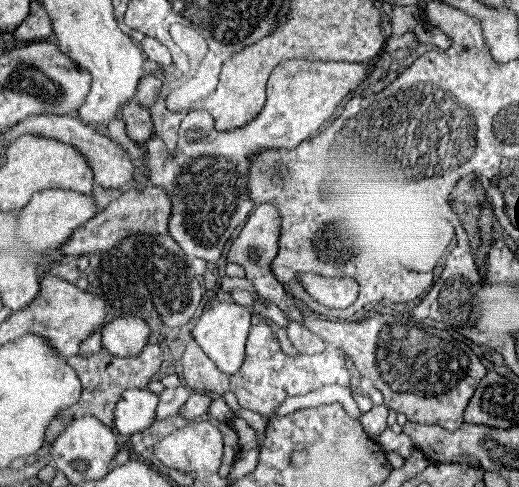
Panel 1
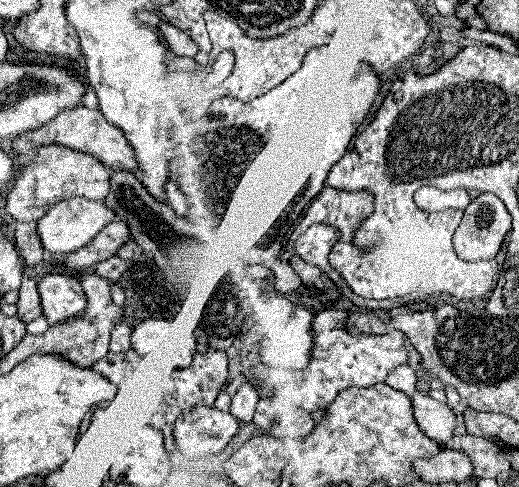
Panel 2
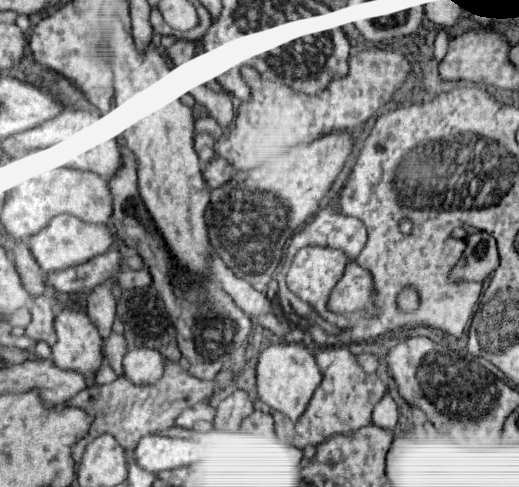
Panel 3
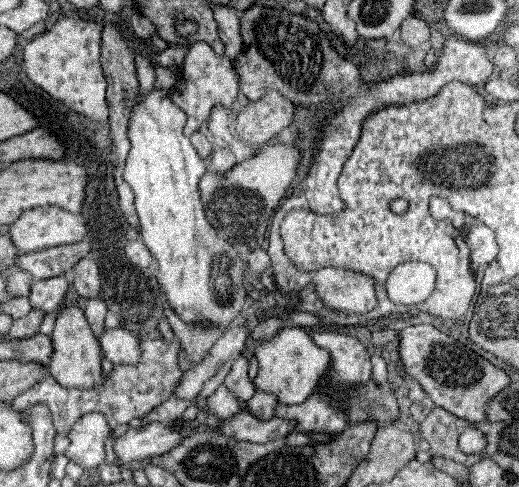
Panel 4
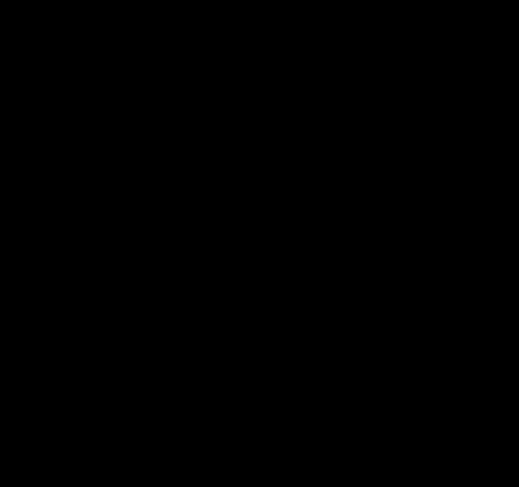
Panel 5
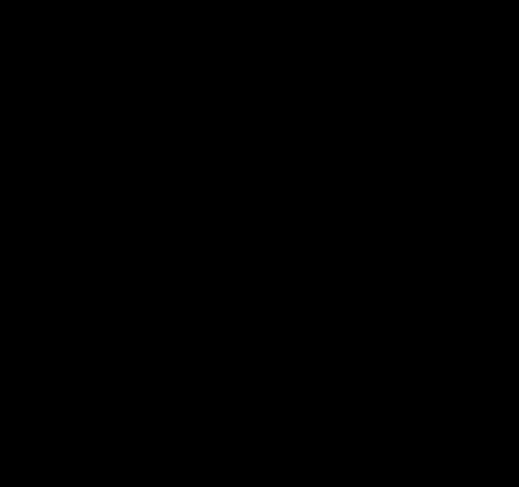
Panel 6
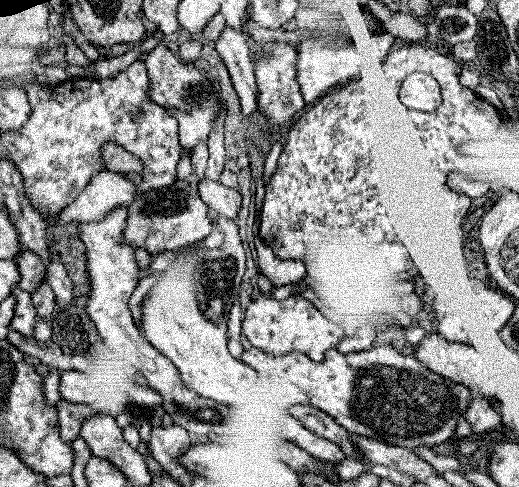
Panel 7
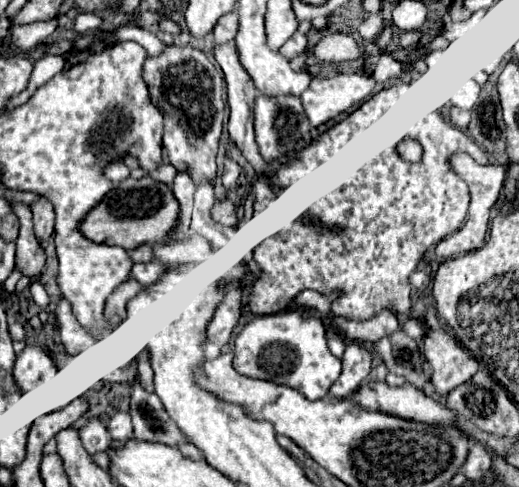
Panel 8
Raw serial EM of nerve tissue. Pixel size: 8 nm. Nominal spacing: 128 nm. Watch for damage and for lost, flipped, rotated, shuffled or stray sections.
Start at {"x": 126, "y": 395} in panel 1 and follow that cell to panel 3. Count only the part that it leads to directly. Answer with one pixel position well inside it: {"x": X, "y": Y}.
{"x": 175, "y": 447}

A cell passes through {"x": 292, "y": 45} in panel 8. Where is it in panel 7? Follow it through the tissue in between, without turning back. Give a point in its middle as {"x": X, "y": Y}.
{"x": 305, "y": 19}

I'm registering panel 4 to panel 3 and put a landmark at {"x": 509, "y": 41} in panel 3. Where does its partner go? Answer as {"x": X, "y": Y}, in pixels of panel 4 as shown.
{"x": 505, "y": 32}

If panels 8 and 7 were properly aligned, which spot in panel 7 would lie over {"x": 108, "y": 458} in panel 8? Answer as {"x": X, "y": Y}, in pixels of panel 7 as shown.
{"x": 145, "y": 449}

